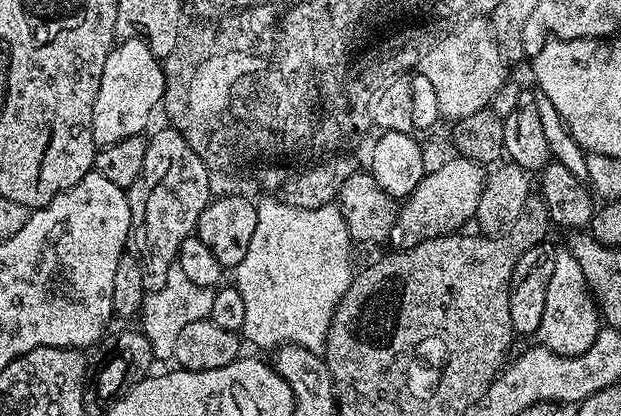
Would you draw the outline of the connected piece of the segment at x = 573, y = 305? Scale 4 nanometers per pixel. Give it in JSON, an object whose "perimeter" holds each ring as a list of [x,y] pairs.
{"perimeter":[[[568,248],[557,249],[555,269],[552,270],[551,281],[548,282],[547,299],[544,302],[543,317],[540,318],[540,326],[537,327],[534,338],[543,348],[550,349],[561,356],[582,356],[588,347],[592,346],[602,329],[600,309],[594,301],[587,282],[584,280],[583,268]]]}

